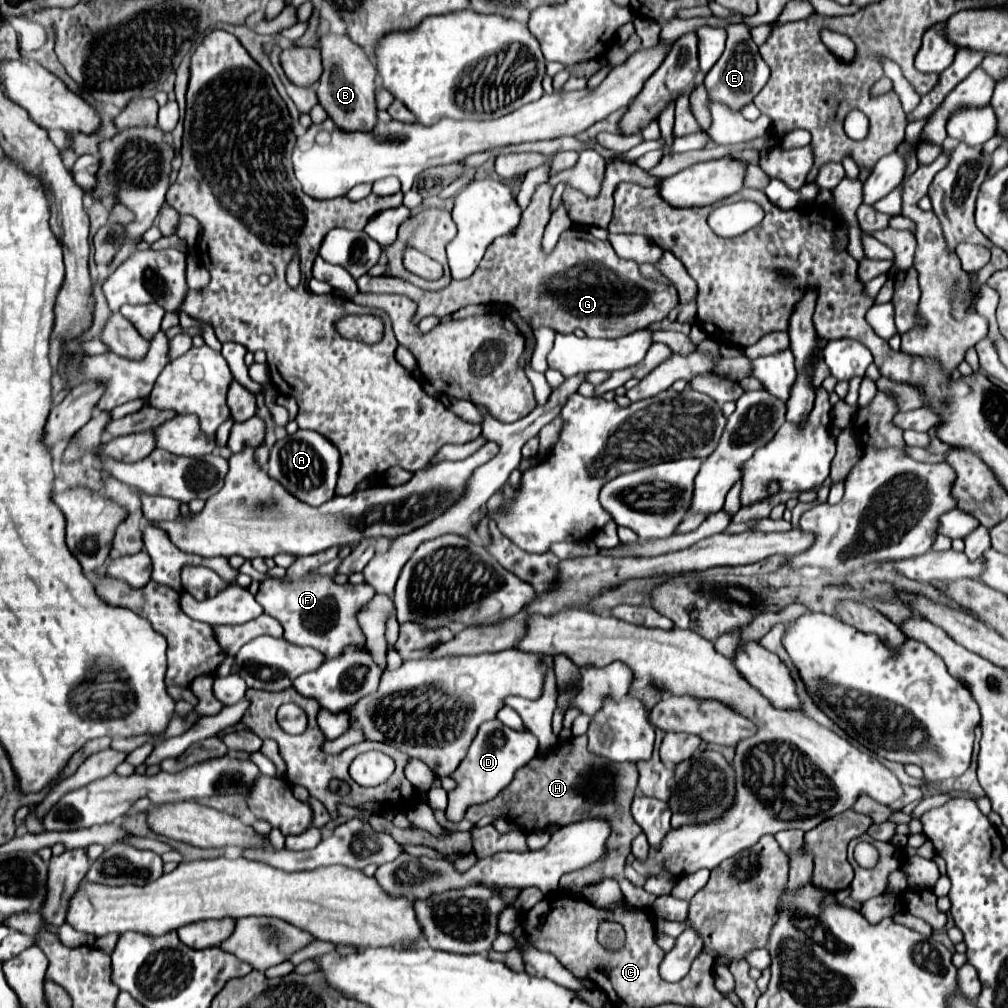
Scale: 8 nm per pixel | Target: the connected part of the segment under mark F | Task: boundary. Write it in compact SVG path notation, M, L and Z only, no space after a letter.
M332 547L316 555L300 557L288 569L284 583L266 579L262 581L260 591L256 595L256 601L262 603L264 613L276 617L284 627L286 641L300 647L314 647L320 653L324 653L328 659L340 655L340 651L344 651L344 647L348 645L364 647L364 633L358 627L356 615L360 607L368 605L368 601L374 595L374 589L364 583L336 585L330 575L308 575L310 569L334 559L336 553L338 553L338 547Z

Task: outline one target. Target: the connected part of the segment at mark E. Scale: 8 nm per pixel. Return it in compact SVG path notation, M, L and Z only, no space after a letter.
M728 25L726 31L728 31L726 49L724 49L722 57L716 61L716 65L710 69L710 73L706 75L704 85L706 85L710 101L724 103L732 111L742 111L748 103L752 103L754 95L770 79L770 67L762 59L760 51L758 51L758 45L752 41L750 27L746 27L746 25Z

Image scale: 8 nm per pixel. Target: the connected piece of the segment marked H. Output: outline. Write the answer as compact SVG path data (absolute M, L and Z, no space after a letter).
M570 737L568 741L550 747L546 755L536 755L528 765L516 771L512 783L492 801L472 805L466 811L466 819L478 823L480 817L512 817L512 807L516 807L516 827L528 835L532 831L546 831L550 827L562 827L568 823L596 819L604 815L612 823L612 835L608 837L608 855L592 867L582 867L580 871L570 871L560 877L560 891L584 899L584 887L596 885L604 879L620 879L624 875L624 859L630 853L632 839L642 831L630 813L630 803L636 791L638 771L634 763L612 763L610 759L600 759L588 751L588 737Z

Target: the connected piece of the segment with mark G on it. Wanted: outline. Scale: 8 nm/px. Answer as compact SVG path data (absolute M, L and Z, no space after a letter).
M548 181L540 183L530 199L530 205L524 209L522 223L514 231L514 235L496 239L490 245L490 249L486 251L476 273L464 281L452 281L448 287L444 287L440 291L426 291L426 289L420 289L398 277L362 275L360 279L356 279L358 291L362 291L362 293L398 293L398 295L410 297L412 301L418 303L418 313L414 317L416 323L426 315L438 315L438 317L452 315L466 305L508 303L510 307L514 307L518 311L518 315L530 325L532 331L540 329L540 327L550 327L556 333L572 333L574 329L582 329L592 339L618 339L618 337L630 335L632 331L646 329L652 323L664 319L674 307L678 307L678 291L674 287L664 287L664 285L646 281L640 275L638 265L634 261L620 259L608 241L600 241L594 235L590 235L588 231L562 233L554 251L550 255L544 255L542 238L551 217L551 197L552 187L548 185Z

